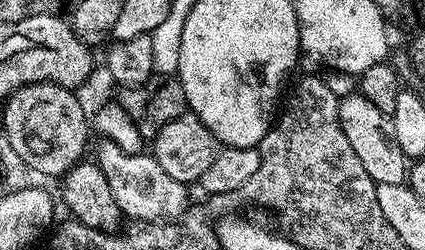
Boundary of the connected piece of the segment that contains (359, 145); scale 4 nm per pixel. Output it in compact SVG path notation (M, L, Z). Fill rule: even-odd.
M355 91L341 98L338 103L340 127L344 127L344 135L352 151L356 151L364 171L373 179L375 185L384 183L406 185L408 181L408 158L404 151L400 151L400 143L396 139L396 127L391 114L380 111L380 107L368 103L360 91Z

